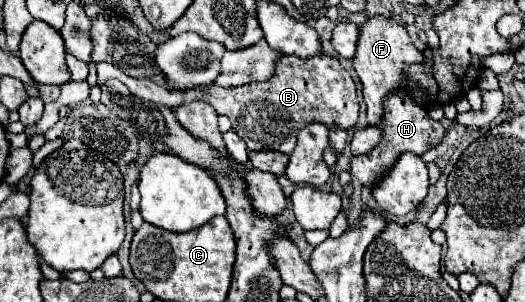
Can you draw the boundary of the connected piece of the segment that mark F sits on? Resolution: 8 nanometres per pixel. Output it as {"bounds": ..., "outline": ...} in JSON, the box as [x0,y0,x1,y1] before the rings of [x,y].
{"bounds":[352,17,426,125],"outline":[[[372,17],[362,25],[352,65],[364,85],[368,125],[378,125],[384,119],[384,99],[394,91],[408,91],[418,105],[426,103],[426,91],[406,73],[408,65],[420,65],[420,63],[424,63],[424,55],[414,47],[408,31],[400,23],[386,17]]]}

